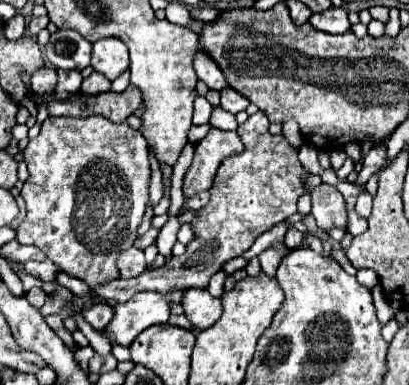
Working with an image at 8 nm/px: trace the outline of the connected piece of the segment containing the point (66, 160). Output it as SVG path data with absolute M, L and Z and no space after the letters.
M56 116L56 118L48 118L44 124L42 124L42 130L36 138L32 138L28 142L28 146L24 148L24 158L26 158L26 164L28 164L28 170L30 170L30 178L24 182L24 188L22 188L22 198L26 200L26 218L24 222L18 226L18 236L16 240L20 244L28 244L28 246L36 246L40 248L48 260L56 262L56 266L60 266L62 272L66 272L68 276L74 276L74 278L80 278L84 280L90 288L96 288L96 286L102 286L104 282L110 282L110 280L116 280L120 278L118 274L118 268L116 268L116 258L128 250L134 240L138 238L138 226L142 222L142 216L146 212L146 204L148 204L148 184L150 184L150 160L148 160L148 144L146 140L142 138L142 134L138 130L132 130L126 122L124 124L114 124L110 120L106 120L104 116L90 116L90 118L66 118L66 116Z

